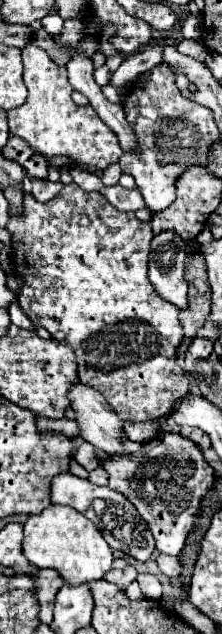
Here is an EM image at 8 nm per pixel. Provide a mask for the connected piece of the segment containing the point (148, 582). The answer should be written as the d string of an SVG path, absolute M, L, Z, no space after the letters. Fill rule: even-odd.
M138 574L136 580L138 580L138 584L140 584L140 588L142 588L146 598L154 598L154 600L162 598L162 584L160 584L160 580L156 576L152 576L152 574Z

